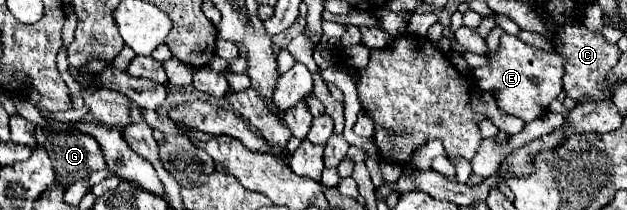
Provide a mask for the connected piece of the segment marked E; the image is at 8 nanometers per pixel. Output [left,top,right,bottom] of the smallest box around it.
[474,33,564,123]

